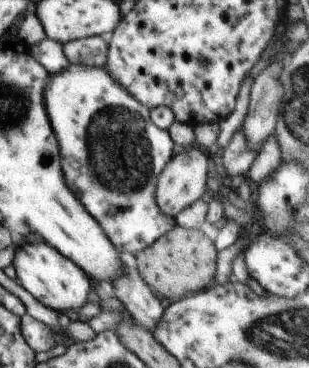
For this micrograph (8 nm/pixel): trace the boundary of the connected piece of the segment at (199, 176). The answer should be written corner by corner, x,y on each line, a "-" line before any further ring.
197,146
187,148
186,152
180,152
172,156
172,160
160,172
156,182
156,204
160,212
168,218
175,218
184,208
194,204
196,200
201,199
206,192
206,179
208,178
208,154
201,152

